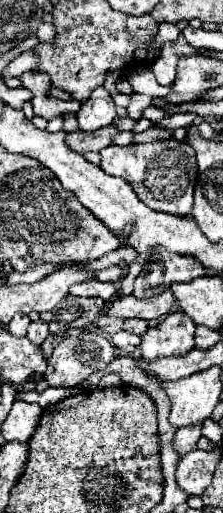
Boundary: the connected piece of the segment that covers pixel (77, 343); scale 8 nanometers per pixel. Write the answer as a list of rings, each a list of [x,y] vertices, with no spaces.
[[[87,331],[87,333],[73,335],[73,337],[65,337],[55,347],[51,359],[47,361],[47,371],[43,373],[43,379],[51,387],[61,387],[61,385],[73,387],[73,385],[79,385],[81,381],[85,381],[91,373],[103,371],[113,357],[115,357],[115,347],[111,345],[109,337],[101,331]]]

